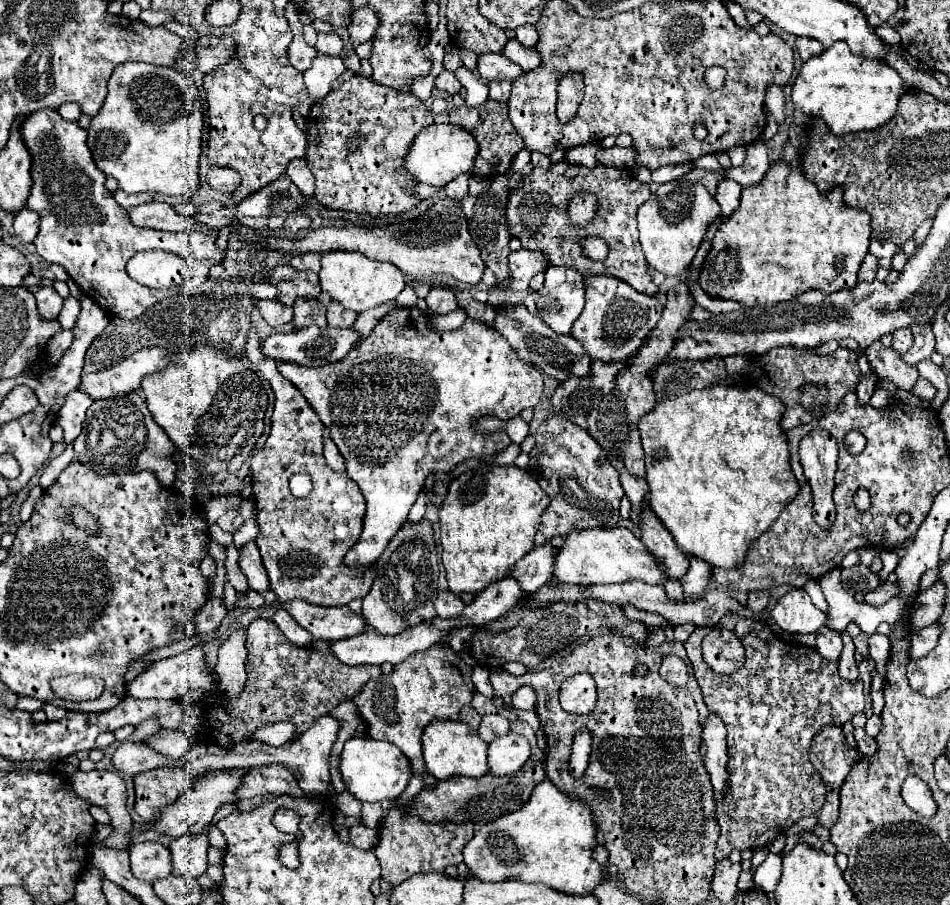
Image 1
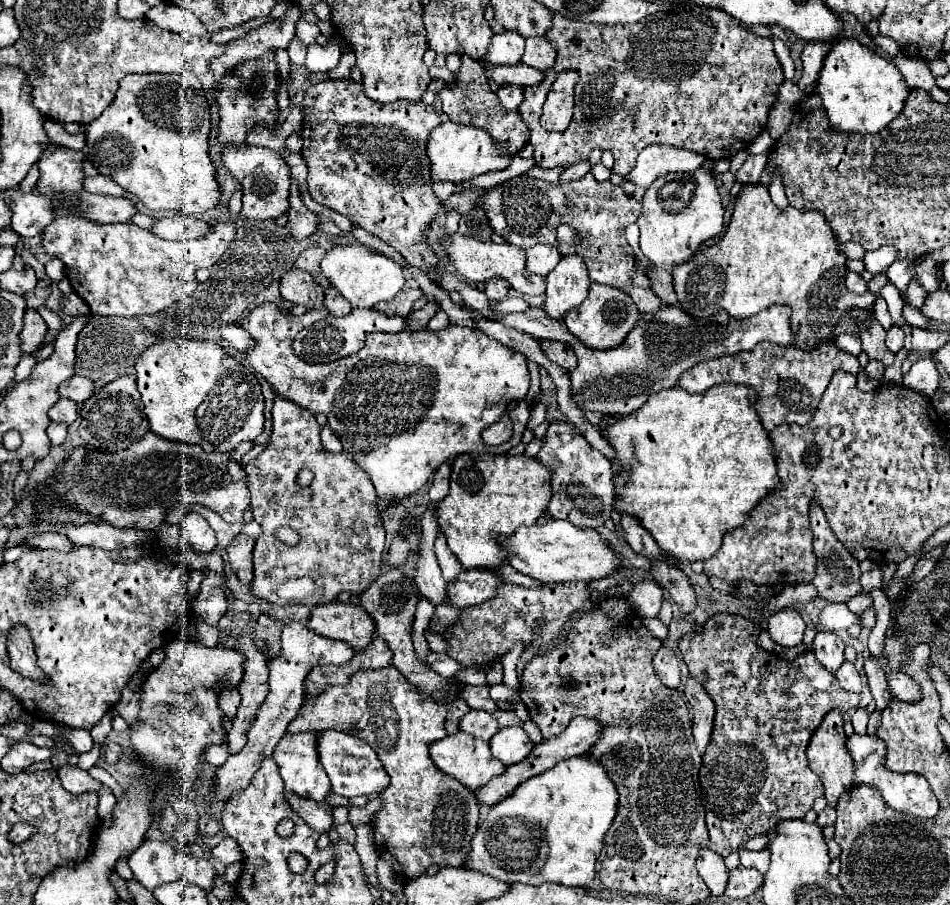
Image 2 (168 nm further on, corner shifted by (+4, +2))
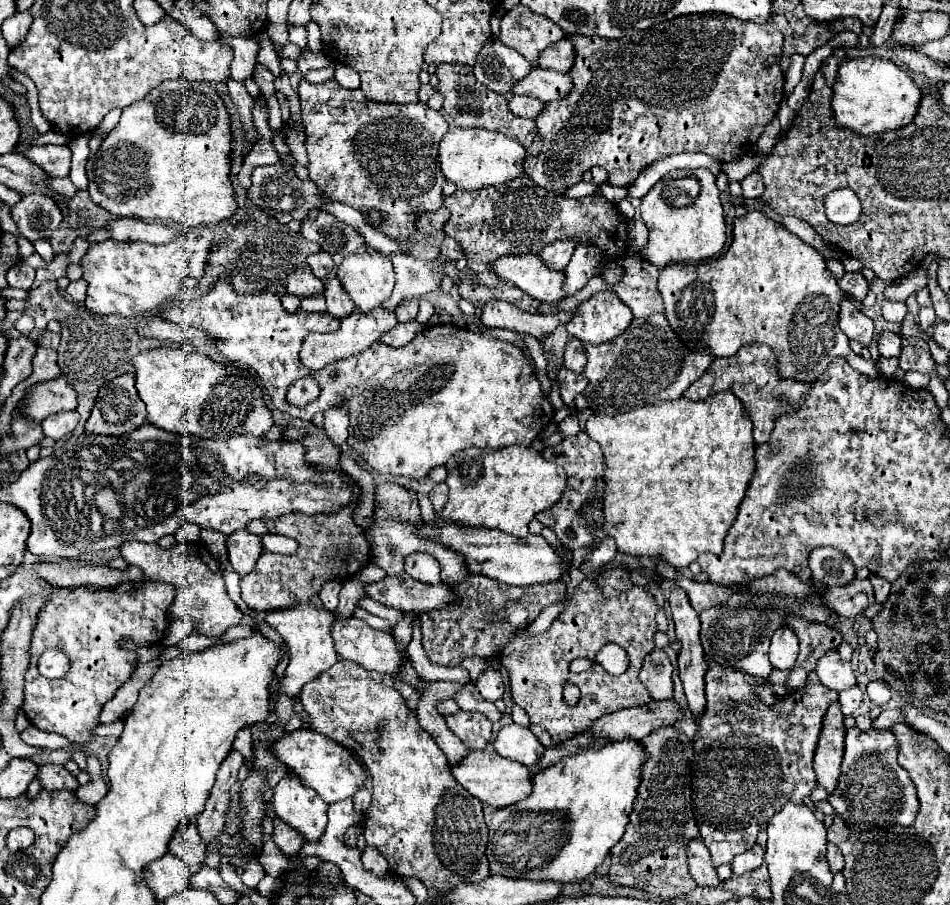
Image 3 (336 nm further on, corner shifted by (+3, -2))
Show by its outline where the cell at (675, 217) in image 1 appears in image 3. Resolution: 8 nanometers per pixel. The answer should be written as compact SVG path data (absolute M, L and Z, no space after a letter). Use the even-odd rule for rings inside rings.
M706 168L668 172L642 198L640 214L648 226L648 244L638 250L638 256L654 264L658 270L678 262L696 264L700 260L714 258L726 244L720 190L716 186L716 176L706 172Z

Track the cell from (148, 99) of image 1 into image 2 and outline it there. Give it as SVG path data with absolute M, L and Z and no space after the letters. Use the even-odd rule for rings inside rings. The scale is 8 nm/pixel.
M149 74L125 76L113 104L87 126L87 158L101 176L113 178L123 190L131 192L149 210L175 210L201 214L213 210L221 200L217 170L209 156L211 106L195 74Z

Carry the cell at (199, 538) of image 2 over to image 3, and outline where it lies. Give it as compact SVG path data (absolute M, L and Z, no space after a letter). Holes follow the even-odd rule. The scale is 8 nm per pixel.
M132 540L122 544L122 548L118 550L128 564L134 564L144 570L146 580L154 580L154 582L162 580L176 586L178 596L170 608L170 616L174 620L186 618L194 624L194 630L206 636L222 636L230 626L240 624L242 612L238 604L230 600L220 566L206 548L196 548L196 544L178 542L172 548L164 550L160 544L142 544L138 540Z

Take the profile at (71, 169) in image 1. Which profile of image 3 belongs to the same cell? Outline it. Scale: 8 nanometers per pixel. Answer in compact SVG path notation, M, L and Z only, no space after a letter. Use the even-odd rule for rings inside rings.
M190 228L170 244L154 246L148 242L118 244L118 240L92 242L80 266L88 282L86 308L96 314L120 314L140 318L160 306L170 304L184 292L184 278L202 278L208 268L208 258L216 246L228 238L224 228Z

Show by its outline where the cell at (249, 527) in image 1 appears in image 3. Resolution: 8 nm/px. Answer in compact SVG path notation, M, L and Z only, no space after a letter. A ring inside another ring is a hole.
M268 534L268 536L260 536L264 550L268 552L276 552L276 554L294 554L296 552L296 540L288 538L288 536L280 536L280 534Z

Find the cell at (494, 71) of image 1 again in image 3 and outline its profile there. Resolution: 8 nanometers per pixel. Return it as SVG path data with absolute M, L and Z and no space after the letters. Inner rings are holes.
M532 68L528 76L524 76L522 80L518 80L518 84L514 84L512 94L534 96L542 102L550 102L550 100L566 96L572 90L570 82L572 80L566 74L544 70L544 68Z

